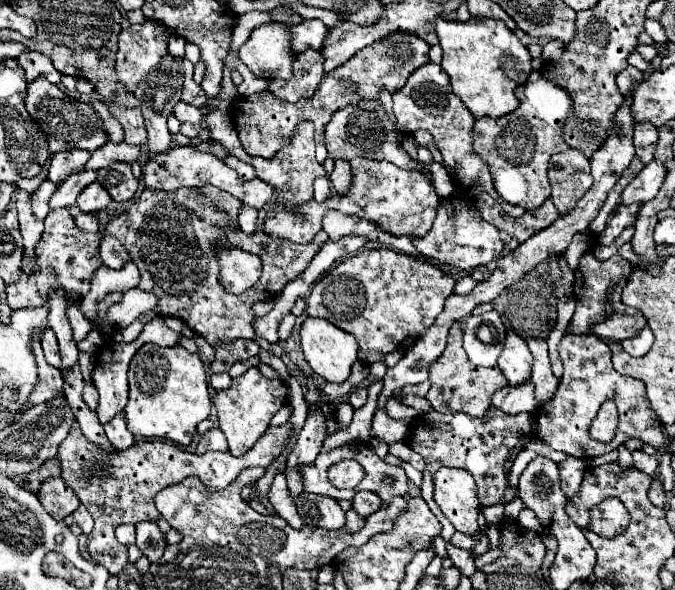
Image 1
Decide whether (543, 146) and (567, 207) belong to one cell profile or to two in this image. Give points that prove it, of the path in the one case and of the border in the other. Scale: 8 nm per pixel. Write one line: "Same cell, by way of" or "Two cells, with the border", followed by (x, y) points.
Two cells, with the border (550, 199), (552, 189), (548, 178), (549, 161), (551, 160), (551, 157), (554, 154), (567, 151), (568, 148)

